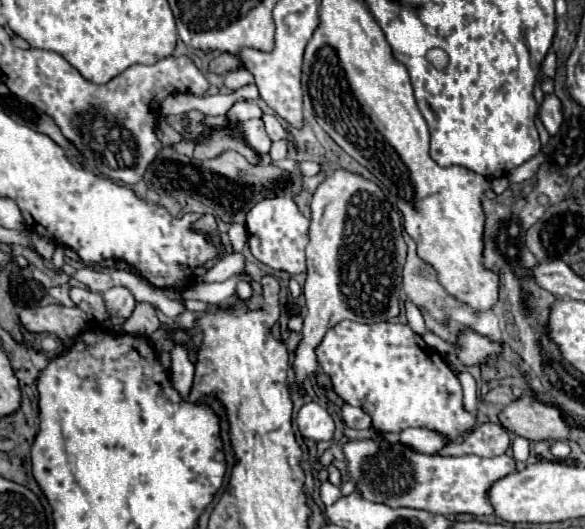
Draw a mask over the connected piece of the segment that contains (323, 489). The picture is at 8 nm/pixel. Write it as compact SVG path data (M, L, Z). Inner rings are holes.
M326 480L320 487L320 496L324 505L330 506L336 502L342 494L338 487Z

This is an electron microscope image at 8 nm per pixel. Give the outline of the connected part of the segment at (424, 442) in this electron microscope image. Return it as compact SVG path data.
M406 428L400 432L398 442L420 454L436 454L446 444L446 440L438 432L426 428Z

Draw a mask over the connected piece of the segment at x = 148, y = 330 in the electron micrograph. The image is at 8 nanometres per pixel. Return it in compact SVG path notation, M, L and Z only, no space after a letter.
M138 302L132 316L124 320L122 330L140 334L140 336L150 336L160 328L160 320L156 316L156 308L148 302Z

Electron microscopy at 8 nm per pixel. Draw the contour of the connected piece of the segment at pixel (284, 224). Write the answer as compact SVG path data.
M276 196L276 198L262 200L248 212L248 220L246 220L250 252L254 254L256 260L260 260L262 264L274 270L284 270L292 276L302 274L306 272L304 250L308 244L308 226L310 226L308 220L300 214L292 198Z

